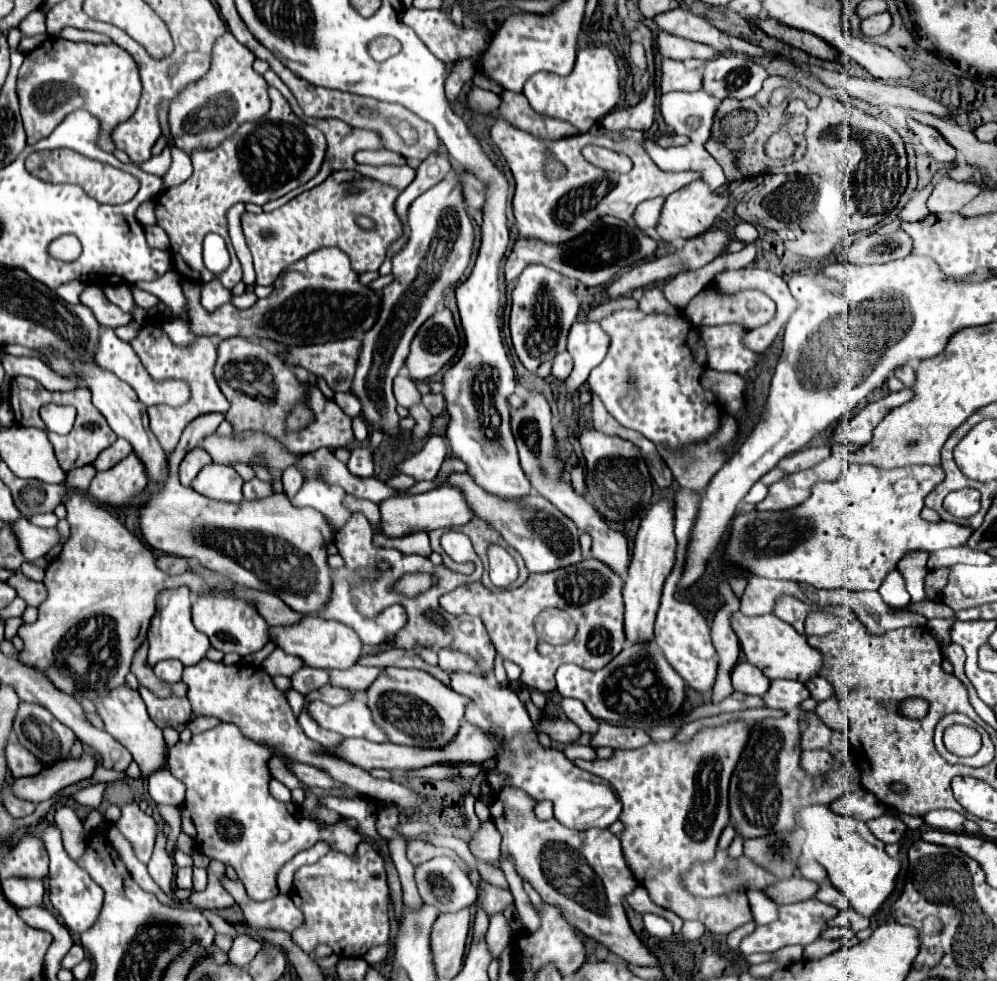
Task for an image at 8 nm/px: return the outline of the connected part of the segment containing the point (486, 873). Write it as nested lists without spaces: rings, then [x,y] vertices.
[[[479,862],[477,868],[479,868],[479,872],[481,872],[481,878],[485,878],[485,882],[489,882],[489,884],[493,884],[493,886],[499,886],[499,888],[503,888],[503,890],[509,890],[509,884],[507,884],[505,874],[503,874],[501,870],[491,868],[491,866],[487,866],[485,862]]]

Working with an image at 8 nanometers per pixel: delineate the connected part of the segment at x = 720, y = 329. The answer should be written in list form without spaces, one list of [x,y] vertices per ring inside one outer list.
[[[721,324],[699,328],[707,346],[709,366],[717,372],[747,374],[759,362],[759,354],[743,344],[747,328],[741,324]]]

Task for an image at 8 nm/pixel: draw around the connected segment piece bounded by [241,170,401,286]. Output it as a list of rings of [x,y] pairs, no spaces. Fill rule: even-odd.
[[[340,170],[333,172],[325,182],[321,182],[313,190],[303,192],[291,202],[287,202],[285,206],[277,208],[275,212],[261,212],[261,214],[245,212],[241,216],[241,224],[243,224],[247,246],[253,254],[257,285],[272,285],[279,276],[279,272],[285,270],[289,264],[325,246],[337,246],[345,254],[349,254],[353,270],[357,270],[359,274],[369,270],[379,270],[379,266],[383,264],[387,246],[401,236],[401,222],[397,214],[393,214],[393,204],[397,196],[399,196],[399,190],[393,186],[363,178],[355,170]],[[349,184],[357,184],[361,192],[357,196],[345,196],[345,190]],[[359,214],[373,218],[377,222],[375,230],[367,232],[357,228],[355,218]]]

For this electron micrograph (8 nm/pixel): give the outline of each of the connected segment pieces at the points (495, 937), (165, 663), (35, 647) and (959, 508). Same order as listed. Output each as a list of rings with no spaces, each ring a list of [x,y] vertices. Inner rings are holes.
[[[495,914],[489,918],[489,927],[485,939],[494,958],[497,958],[511,944],[512,937],[511,928],[502,914]]]
[[[161,660],[155,664],[155,674],[157,678],[163,678],[165,682],[179,682],[181,680],[181,672],[183,672],[183,664],[179,660]]]
[[[73,494],[65,500],[65,508],[71,538],[63,546],[61,554],[45,570],[47,574],[43,582],[49,590],[49,596],[43,606],[39,606],[39,618],[33,624],[23,624],[19,628],[19,636],[25,642],[21,662],[43,670],[45,676],[65,694],[79,694],[93,700],[125,682],[135,646],[139,646],[139,638],[145,638],[149,620],[155,614],[155,596],[159,590],[185,584],[195,594],[203,594],[209,590],[209,586],[193,572],[185,572],[181,576],[163,574],[155,566],[153,550],[149,550],[117,518],[113,518],[103,506],[95,504],[89,496]]]
[[[973,488],[949,492],[944,498],[943,508],[957,518],[969,518],[979,510],[979,492]]]

